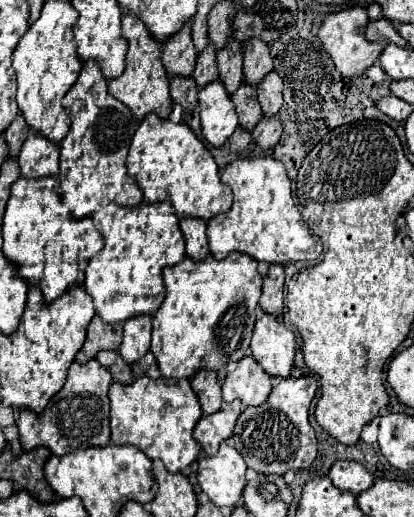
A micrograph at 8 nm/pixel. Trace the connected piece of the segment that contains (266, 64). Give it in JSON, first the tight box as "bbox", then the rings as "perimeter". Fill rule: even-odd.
{"bbox":[244,40,272,86],"perimeter":[[[248,40],[244,46],[244,82],[258,86],[268,72],[272,72],[270,48],[262,40]]]}

